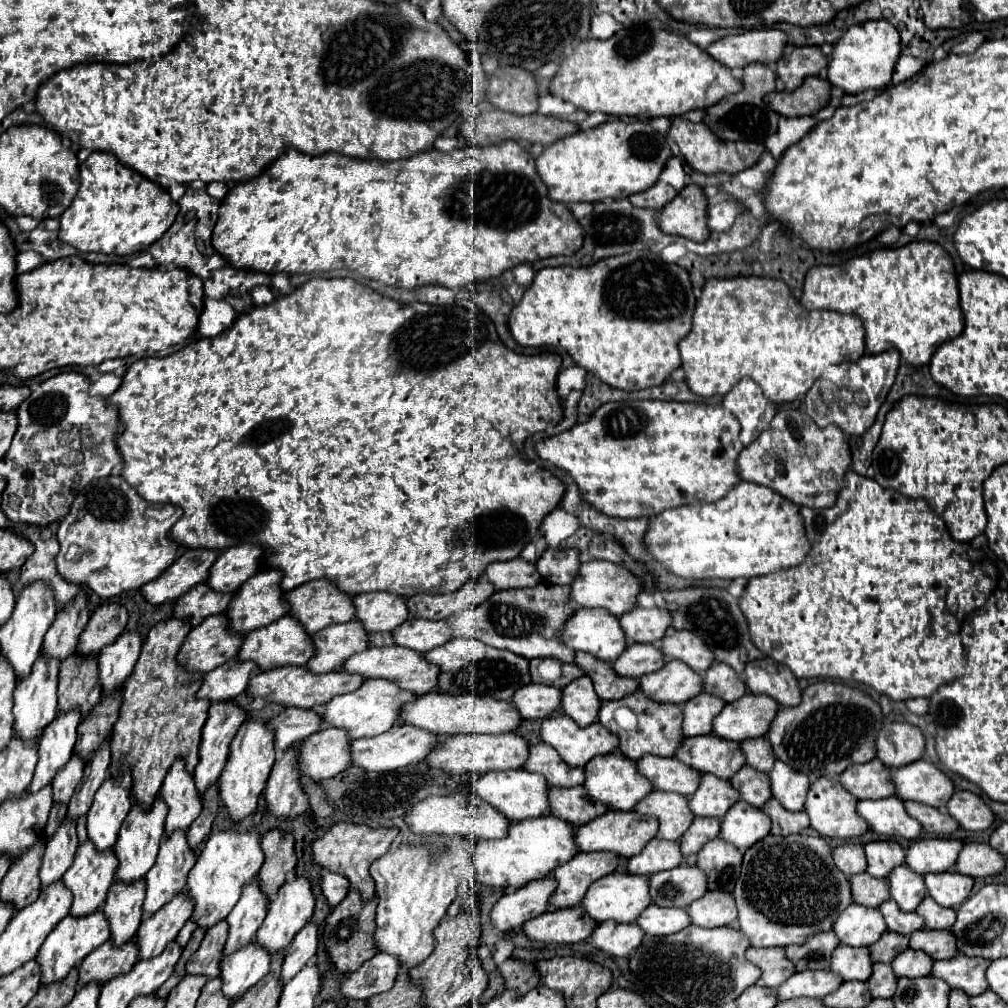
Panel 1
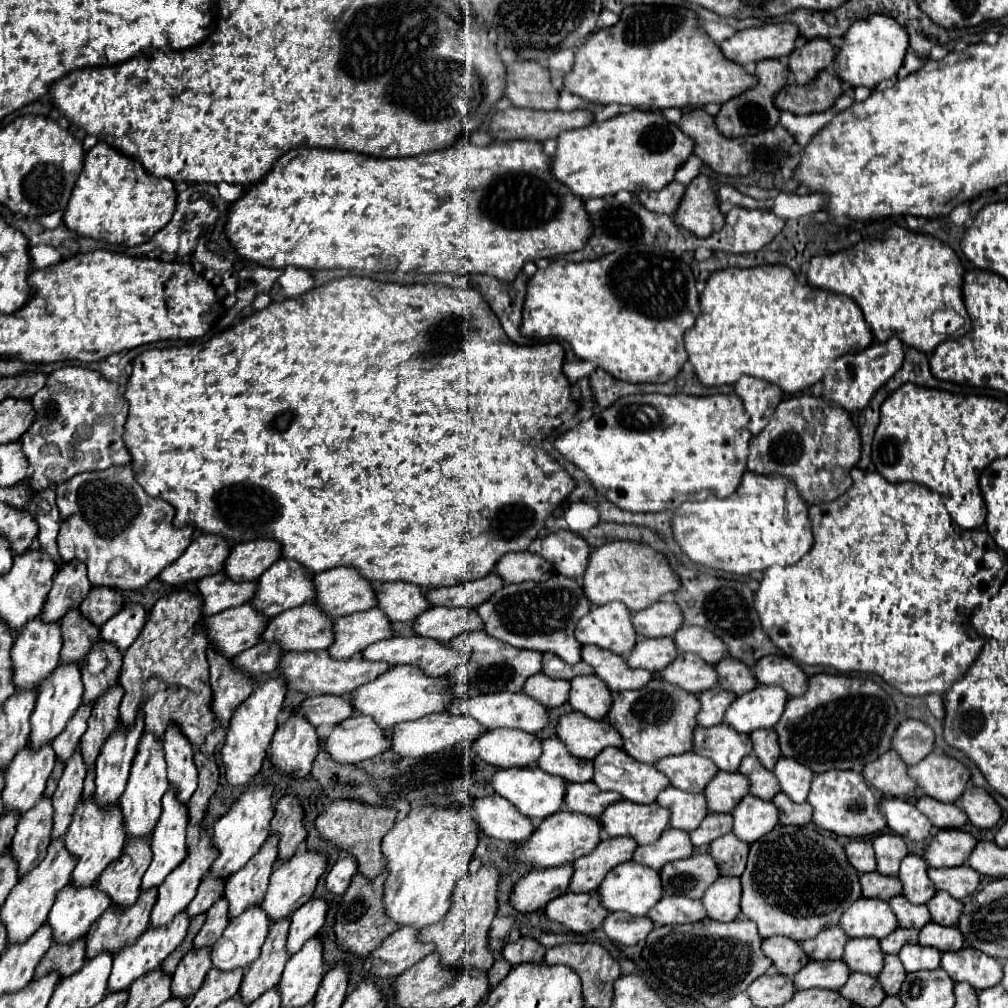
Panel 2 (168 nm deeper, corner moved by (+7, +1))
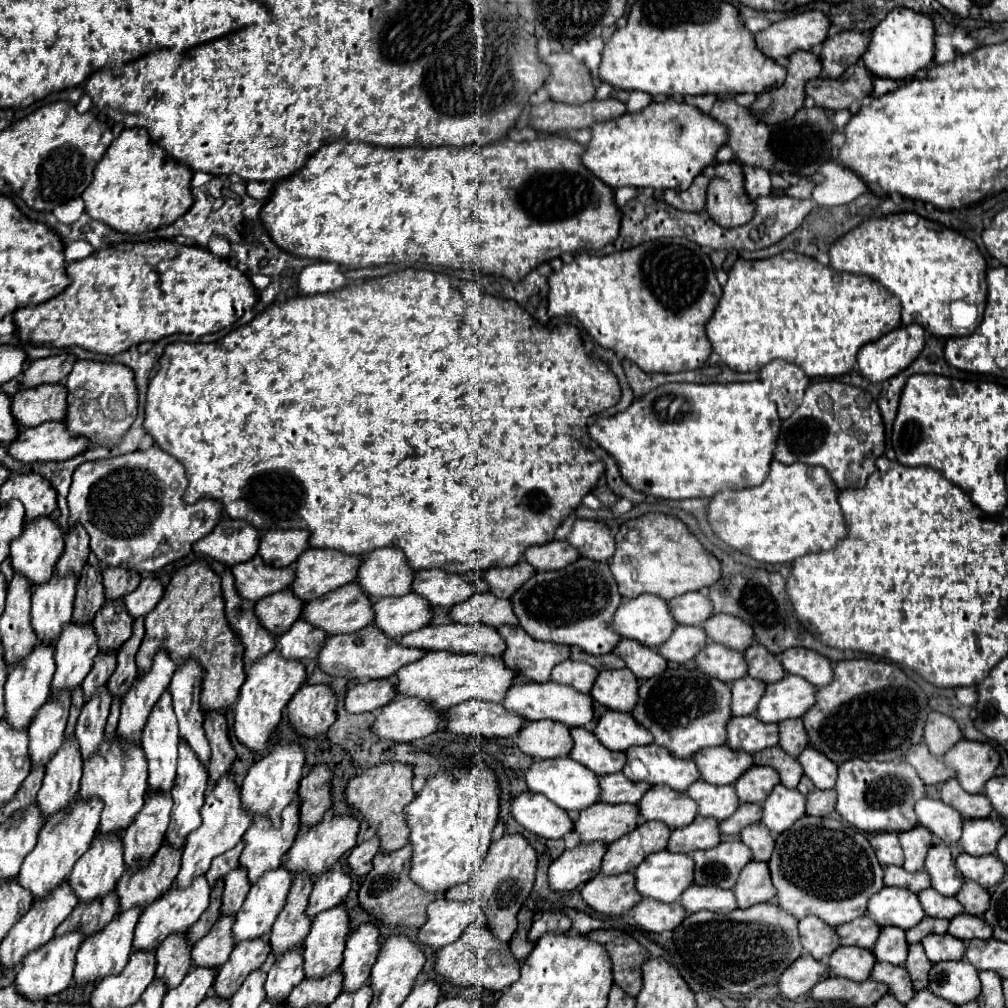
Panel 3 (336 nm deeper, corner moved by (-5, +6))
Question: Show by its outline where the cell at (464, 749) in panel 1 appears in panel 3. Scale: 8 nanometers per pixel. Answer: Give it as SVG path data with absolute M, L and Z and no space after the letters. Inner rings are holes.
M554 720L528 722L516 734L518 748L534 759L552 759L568 756L572 750L570 728Z

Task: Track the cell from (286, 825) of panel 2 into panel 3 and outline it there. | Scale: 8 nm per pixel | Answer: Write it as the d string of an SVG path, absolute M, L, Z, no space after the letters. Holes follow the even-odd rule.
M316 764L300 782L298 796L302 798L300 822L312 826L324 818L324 812L332 806L332 770L328 764Z

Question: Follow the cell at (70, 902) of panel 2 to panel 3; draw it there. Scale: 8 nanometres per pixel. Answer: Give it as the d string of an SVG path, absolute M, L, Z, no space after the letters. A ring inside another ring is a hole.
M96 832L94 840L90 842L90 848L80 856L80 860L74 864L72 874L68 876L68 882L74 888L80 902L100 898L116 886L116 880L122 876L122 872L126 868L122 854L124 854L124 846L122 846L118 832L110 832L108 836L100 836L100 832Z

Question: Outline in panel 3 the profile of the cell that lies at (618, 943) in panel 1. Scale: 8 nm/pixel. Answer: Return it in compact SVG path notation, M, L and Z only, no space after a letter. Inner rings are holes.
M644 898L640 904L632 908L632 914L636 924L646 932L674 930L686 918L686 910L680 902L662 904L654 898Z

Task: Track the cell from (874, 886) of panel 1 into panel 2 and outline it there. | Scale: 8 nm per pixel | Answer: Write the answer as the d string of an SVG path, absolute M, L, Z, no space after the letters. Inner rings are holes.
M876 871L862 873L860 887L862 887L862 897L868 897L868 899L888 901L890 897L900 895L900 881L896 877L886 877Z

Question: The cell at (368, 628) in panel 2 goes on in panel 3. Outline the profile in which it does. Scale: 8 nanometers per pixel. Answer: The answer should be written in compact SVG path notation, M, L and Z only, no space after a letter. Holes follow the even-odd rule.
M416 592L380 598L374 602L374 612L374 624L384 628L384 634L392 638L402 638L412 630L420 630L432 618L432 606Z

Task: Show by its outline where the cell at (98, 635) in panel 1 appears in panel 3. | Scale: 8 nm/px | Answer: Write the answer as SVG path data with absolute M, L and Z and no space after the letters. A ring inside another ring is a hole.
M106 568L102 574L104 574L104 592L106 592L106 598L108 600L116 600L116 598L122 598L124 594L132 592L132 588L138 588L142 576L138 572L132 572L132 570L126 570L126 568Z

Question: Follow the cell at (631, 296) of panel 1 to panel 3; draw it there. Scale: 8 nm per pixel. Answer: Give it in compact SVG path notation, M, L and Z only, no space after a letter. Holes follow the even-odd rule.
M660 238L608 256L592 256L586 252L574 254L570 264L564 264L562 270L550 274L548 284L550 316L570 314L600 346L636 362L640 368L644 368L644 372L694 370L700 368L712 352L712 344L706 336L706 322L716 310L722 296L722 286L716 280L708 254L688 238Z

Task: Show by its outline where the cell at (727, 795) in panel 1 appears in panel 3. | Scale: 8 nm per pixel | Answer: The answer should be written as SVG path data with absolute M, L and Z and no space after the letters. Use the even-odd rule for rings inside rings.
M754 766L750 768L736 784L738 798L742 802L764 802L774 786L780 784L778 770L772 766Z

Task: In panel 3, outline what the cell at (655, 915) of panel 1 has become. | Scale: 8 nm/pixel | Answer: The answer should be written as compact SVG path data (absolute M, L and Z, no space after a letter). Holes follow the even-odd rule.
M690 886L682 898L680 904L686 908L688 914L700 912L700 910L712 910L712 912L732 912L738 908L736 896L732 890L722 890L722 888L712 888L712 886Z

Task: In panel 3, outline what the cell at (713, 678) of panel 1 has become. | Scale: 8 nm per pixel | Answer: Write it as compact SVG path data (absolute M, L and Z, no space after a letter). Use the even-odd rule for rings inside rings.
M752 644L746 652L746 662L748 662L748 676L764 680L764 682L778 682L784 678L784 668L780 664L780 660L762 644Z

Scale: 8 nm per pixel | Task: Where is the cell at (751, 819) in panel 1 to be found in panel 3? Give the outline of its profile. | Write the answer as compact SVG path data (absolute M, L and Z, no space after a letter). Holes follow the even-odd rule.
M778 784L772 790L772 794L764 800L762 810L764 810L764 814L762 814L760 822L766 828L770 828L772 832L782 834L798 818L806 816L806 798L800 792Z

